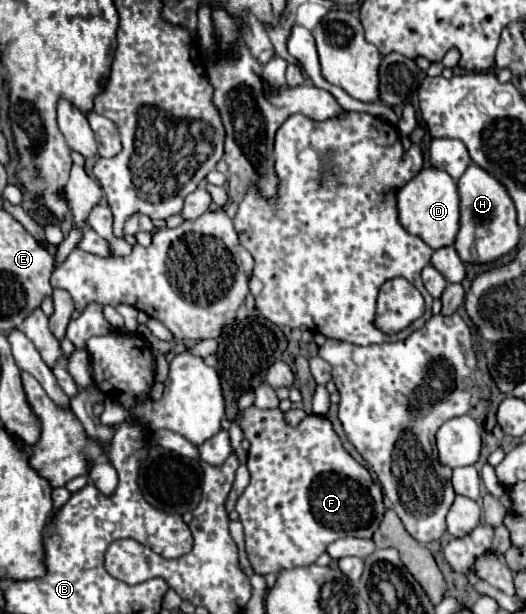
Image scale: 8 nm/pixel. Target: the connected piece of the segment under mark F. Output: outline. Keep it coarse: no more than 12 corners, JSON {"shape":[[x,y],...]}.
{"shape":[[249,407],[253,573],[373,537],[381,487],[327,417]]}

